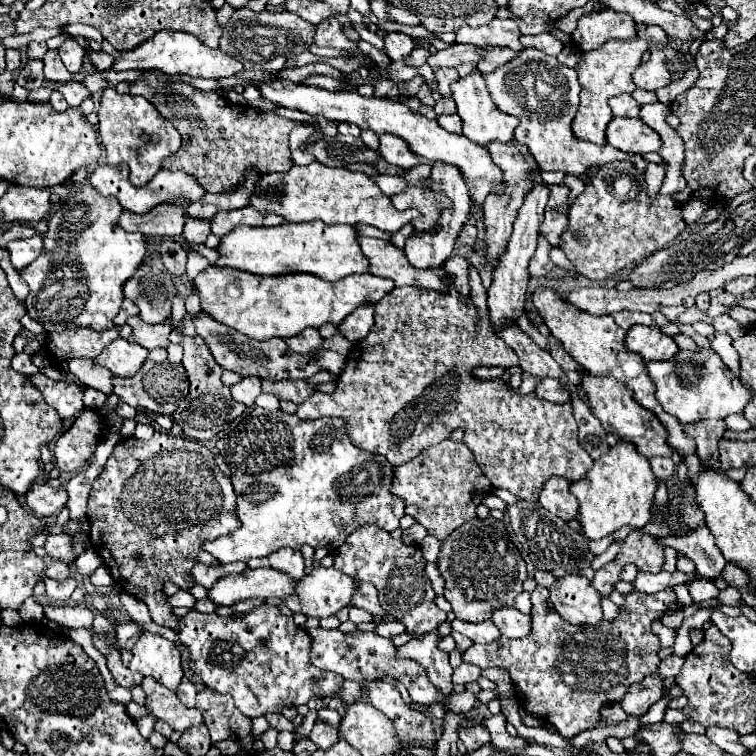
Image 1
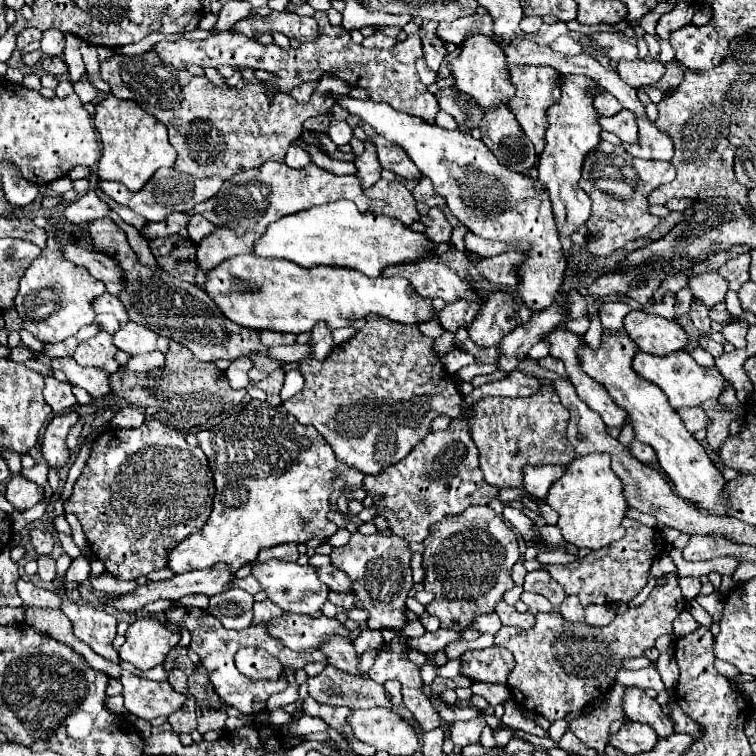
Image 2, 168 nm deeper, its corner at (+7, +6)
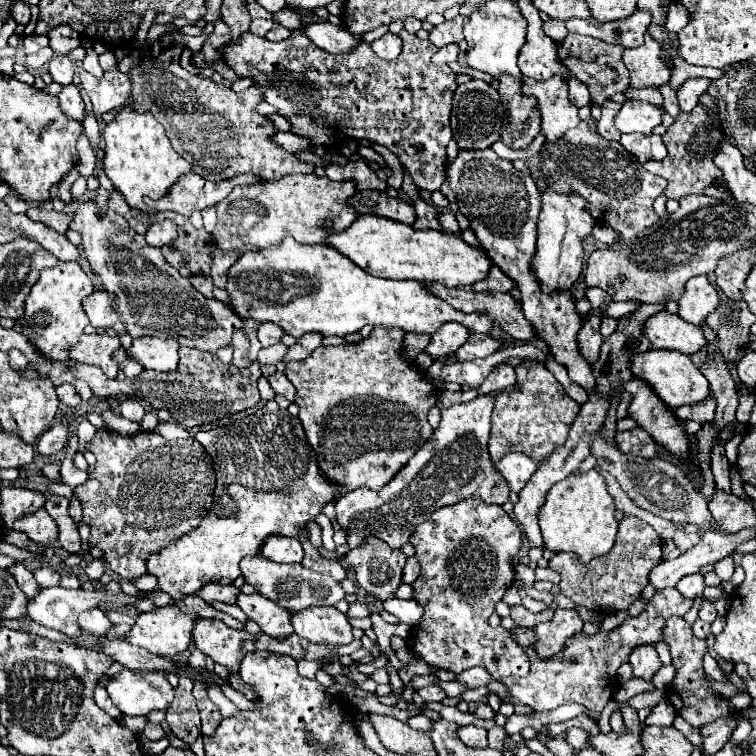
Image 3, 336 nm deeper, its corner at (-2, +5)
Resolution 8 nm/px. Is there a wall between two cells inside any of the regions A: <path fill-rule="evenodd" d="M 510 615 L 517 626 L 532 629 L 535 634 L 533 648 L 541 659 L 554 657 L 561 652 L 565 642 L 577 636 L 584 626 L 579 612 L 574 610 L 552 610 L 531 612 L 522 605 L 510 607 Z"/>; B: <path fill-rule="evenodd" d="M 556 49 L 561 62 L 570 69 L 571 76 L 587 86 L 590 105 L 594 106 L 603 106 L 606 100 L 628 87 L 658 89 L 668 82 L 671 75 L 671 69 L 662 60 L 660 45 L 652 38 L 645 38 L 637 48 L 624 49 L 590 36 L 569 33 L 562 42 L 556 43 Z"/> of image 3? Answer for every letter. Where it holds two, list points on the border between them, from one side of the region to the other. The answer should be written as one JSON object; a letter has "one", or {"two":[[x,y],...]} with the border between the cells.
{"A":{"two":[[555,611],[548,621],[538,623],[530,628]]},"B":{"two":[[624,49],[621,53],[621,61],[629,75],[630,86]]}}

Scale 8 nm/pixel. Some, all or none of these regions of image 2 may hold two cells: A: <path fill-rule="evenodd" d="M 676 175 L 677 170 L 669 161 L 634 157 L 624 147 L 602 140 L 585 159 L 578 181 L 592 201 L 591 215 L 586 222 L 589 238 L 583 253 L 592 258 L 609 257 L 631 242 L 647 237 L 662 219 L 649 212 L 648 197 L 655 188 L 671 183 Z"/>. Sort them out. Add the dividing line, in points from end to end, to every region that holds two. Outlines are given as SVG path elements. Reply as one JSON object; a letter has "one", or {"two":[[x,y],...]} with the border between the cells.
{"A":"one"}

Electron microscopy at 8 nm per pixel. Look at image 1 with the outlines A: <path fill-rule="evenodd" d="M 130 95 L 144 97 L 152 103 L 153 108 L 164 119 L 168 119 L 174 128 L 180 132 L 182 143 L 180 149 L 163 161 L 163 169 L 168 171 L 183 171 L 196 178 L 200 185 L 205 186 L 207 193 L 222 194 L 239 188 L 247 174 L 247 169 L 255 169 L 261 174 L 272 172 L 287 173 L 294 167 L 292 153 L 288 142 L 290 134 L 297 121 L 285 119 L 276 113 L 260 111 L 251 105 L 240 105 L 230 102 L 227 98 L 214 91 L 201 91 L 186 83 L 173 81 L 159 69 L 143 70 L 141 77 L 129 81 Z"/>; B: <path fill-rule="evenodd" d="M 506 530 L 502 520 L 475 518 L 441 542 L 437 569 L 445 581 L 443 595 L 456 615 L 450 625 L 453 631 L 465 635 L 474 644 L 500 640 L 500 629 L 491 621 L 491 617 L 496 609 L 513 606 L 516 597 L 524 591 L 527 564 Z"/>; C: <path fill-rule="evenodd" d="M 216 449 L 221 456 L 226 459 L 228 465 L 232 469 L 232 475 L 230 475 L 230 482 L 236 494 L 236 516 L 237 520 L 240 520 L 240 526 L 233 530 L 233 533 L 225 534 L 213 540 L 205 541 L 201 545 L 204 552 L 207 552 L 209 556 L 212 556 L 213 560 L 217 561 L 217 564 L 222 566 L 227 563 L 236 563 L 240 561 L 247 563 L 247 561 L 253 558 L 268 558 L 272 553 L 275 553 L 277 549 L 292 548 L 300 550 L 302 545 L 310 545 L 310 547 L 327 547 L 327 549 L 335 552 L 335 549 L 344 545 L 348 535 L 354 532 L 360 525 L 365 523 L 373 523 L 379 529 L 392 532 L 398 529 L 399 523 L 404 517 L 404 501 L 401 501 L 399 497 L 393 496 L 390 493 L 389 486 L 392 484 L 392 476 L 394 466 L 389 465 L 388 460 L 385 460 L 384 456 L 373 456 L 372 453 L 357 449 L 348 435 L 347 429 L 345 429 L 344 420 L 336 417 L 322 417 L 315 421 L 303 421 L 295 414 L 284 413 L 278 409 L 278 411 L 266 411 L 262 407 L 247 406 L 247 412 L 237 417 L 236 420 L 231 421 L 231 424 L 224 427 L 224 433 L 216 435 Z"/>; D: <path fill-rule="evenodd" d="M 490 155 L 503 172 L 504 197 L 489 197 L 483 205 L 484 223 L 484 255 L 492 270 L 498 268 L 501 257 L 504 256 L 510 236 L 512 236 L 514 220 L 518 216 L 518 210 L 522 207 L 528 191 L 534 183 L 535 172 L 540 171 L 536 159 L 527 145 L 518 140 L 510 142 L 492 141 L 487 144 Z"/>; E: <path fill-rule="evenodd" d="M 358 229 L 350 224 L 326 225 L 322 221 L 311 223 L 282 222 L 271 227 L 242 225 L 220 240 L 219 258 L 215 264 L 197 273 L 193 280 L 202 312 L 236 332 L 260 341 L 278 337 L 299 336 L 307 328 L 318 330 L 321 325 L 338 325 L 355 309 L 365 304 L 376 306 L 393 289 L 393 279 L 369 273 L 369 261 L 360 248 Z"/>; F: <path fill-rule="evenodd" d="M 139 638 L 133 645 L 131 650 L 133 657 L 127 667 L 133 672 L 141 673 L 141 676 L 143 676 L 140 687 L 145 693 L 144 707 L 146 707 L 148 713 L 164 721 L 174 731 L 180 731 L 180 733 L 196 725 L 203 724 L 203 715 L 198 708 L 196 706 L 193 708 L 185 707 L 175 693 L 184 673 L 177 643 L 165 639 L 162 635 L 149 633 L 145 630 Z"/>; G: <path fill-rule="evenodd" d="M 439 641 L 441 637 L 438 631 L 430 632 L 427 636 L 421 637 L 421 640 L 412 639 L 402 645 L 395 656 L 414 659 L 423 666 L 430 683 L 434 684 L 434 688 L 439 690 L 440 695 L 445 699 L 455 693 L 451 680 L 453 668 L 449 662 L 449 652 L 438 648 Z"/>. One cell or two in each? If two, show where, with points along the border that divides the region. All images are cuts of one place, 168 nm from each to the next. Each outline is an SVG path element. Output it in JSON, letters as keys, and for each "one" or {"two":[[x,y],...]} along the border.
{"A":"one","B":{"two":[[456,619],[468,622],[480,622],[488,618],[490,619]]},"C":"one","D":"one","E":{"two":[[214,264],[227,265],[262,276],[310,272],[330,281],[352,273],[368,272]]},"F":{"two":[[143,677],[151,676],[161,685],[174,690]]},"G":"one"}

